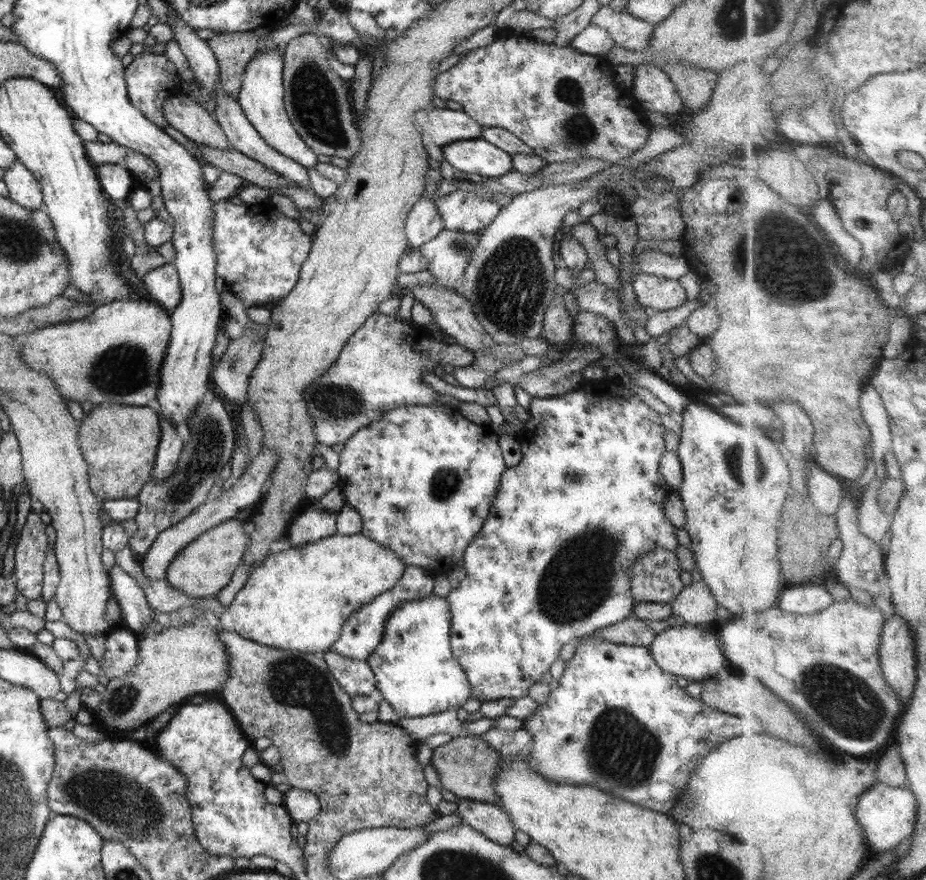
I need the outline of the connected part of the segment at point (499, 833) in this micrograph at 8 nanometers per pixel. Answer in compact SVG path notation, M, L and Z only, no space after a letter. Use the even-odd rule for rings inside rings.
M460 799L456 806L456 813L463 822L481 832L488 840L507 847L514 842L517 828L497 804Z

